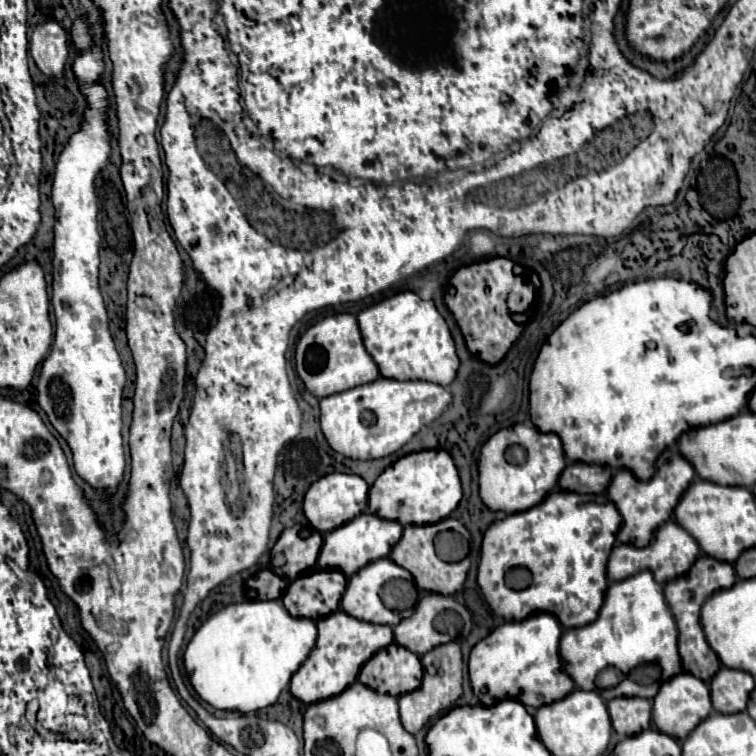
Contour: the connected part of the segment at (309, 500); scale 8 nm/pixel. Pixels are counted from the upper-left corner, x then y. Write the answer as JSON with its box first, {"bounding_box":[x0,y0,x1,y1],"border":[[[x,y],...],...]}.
{"bounding_box":[304,474,368,532],"border":[[[328,474],[316,480],[304,496],[304,514],[310,522],[310,526],[318,532],[332,532],[332,528],[340,528],[340,524],[346,524],[348,520],[362,514],[368,506],[368,484],[364,478],[356,474]]]}

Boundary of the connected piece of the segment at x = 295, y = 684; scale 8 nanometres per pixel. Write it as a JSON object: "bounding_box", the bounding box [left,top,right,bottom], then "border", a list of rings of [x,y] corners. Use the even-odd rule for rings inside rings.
{"bounding_box":[290,610,394,704],"border":[[[344,610],[332,612],[332,616],[318,620],[316,626],[318,626],[316,646],[306,658],[306,662],[300,666],[300,670],[292,676],[290,684],[292,694],[304,704],[328,700],[344,692],[344,688],[356,682],[362,664],[368,662],[380,648],[386,648],[394,640],[390,626],[378,626],[378,624],[368,624],[364,620],[356,620],[348,616]]]}

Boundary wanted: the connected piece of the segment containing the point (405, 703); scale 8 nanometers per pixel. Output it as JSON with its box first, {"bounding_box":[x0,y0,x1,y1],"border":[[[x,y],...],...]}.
{"bounding_box":[398,642,462,734],"border":[[[456,642],[436,646],[432,652],[424,654],[420,660],[424,664],[424,678],[422,678],[420,688],[398,698],[400,720],[402,720],[402,726],[410,734],[416,734],[420,728],[424,728],[424,724],[430,718],[446,714],[448,708],[452,708],[456,700],[462,696],[462,654]]]}

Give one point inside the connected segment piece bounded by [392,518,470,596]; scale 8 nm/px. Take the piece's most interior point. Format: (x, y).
(415, 551)

